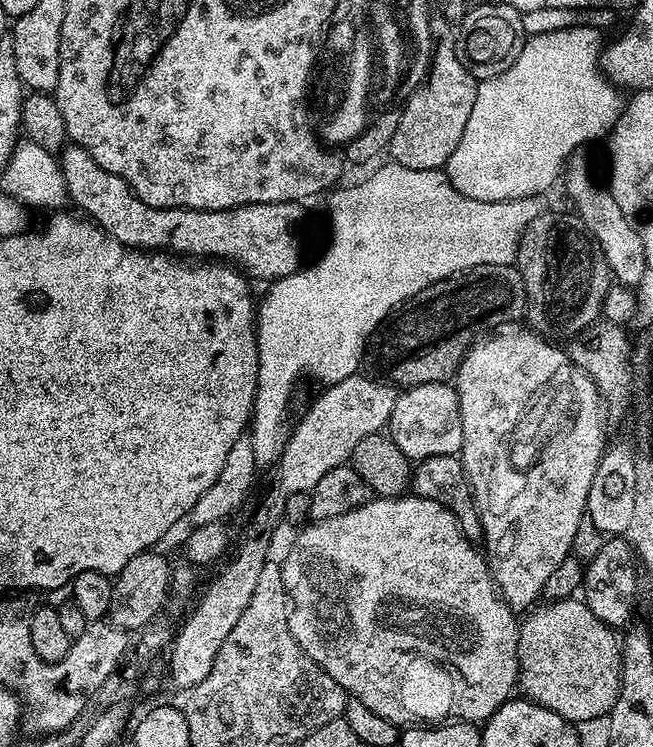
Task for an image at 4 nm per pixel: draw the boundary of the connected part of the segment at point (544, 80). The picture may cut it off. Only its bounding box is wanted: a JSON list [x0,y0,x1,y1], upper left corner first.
[443,23,626,202]

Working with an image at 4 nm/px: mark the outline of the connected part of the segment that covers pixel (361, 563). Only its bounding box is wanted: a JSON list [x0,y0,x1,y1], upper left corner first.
[282,494,520,726]

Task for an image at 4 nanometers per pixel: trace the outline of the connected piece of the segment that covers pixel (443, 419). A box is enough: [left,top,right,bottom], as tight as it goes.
[386,382,462,462]

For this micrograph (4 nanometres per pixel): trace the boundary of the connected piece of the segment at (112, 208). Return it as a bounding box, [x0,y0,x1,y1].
[59,143,304,282]

